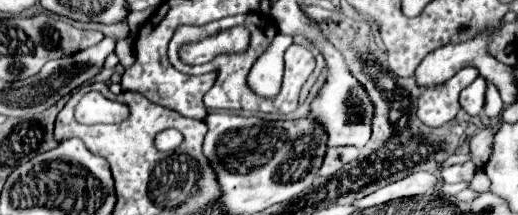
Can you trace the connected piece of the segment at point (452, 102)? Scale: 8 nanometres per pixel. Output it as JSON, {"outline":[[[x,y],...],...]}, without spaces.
{"outline":[[[465,68],[459,74],[455,74],[443,88],[423,92],[419,98],[417,116],[427,126],[443,126],[445,122],[453,120],[459,112],[459,90],[465,88],[469,82],[473,82],[477,76],[477,70]]]}

